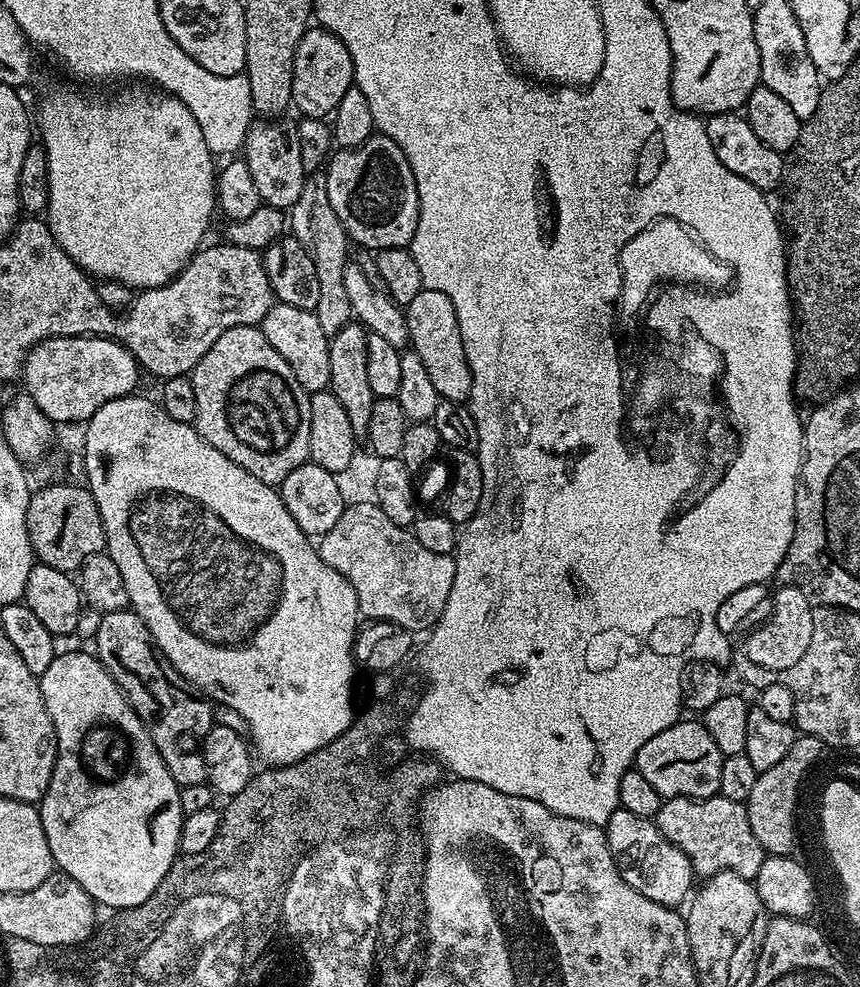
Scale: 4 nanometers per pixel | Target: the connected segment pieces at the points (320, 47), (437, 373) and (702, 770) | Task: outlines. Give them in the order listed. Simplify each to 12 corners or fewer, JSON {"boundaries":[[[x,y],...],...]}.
{"boundaries":[[[309,27],[292,59],[292,104],[328,118],[354,86],[333,32]],[[423,288],[408,343],[441,400],[467,401],[472,371],[458,314]],[[699,719],[640,747],[661,798],[719,793],[724,756]]]}

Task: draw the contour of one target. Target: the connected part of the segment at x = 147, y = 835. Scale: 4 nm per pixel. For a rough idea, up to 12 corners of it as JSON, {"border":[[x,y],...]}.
{"border":[[91,651],[38,677],[56,731],[53,865],[146,902],[186,813],[149,725]]}

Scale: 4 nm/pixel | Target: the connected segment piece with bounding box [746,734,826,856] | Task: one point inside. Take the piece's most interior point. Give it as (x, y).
(771, 807)

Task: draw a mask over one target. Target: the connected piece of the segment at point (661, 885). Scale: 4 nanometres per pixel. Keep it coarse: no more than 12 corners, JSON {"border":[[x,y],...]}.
{"border":[[619,807],[606,835],[622,878],[650,902],[689,899],[692,863],[649,817]]}

